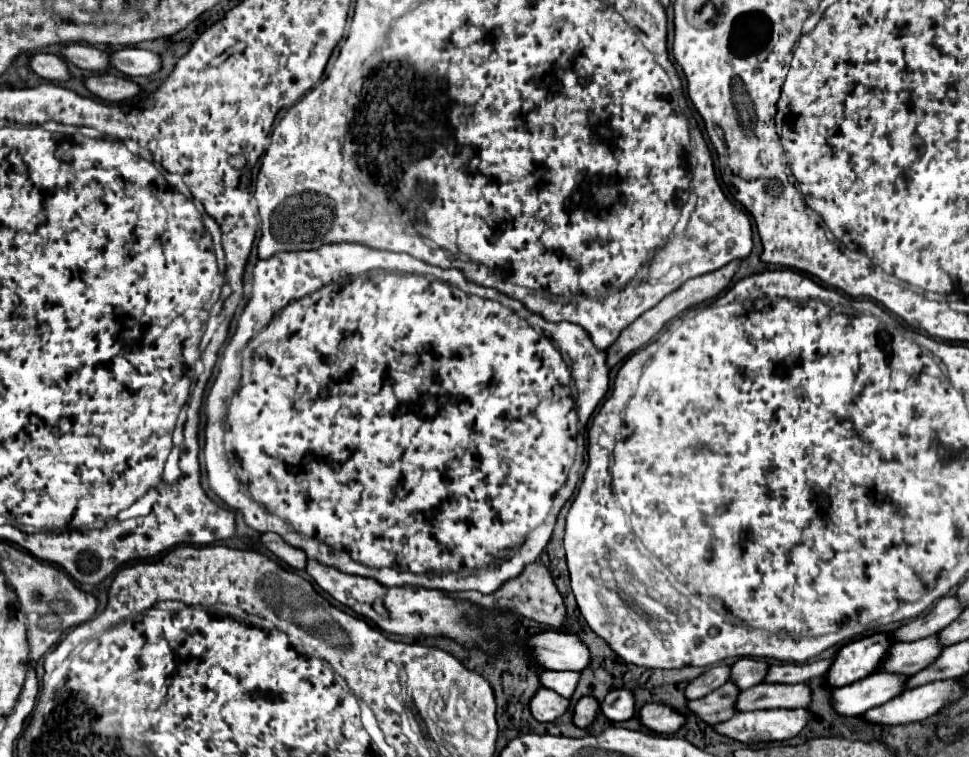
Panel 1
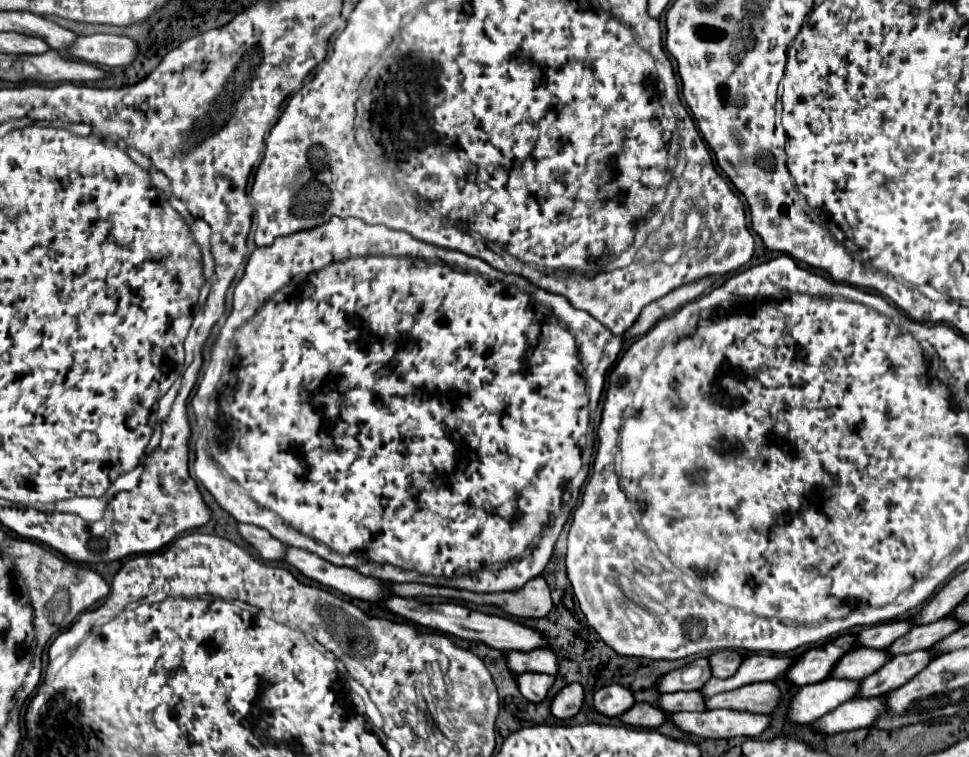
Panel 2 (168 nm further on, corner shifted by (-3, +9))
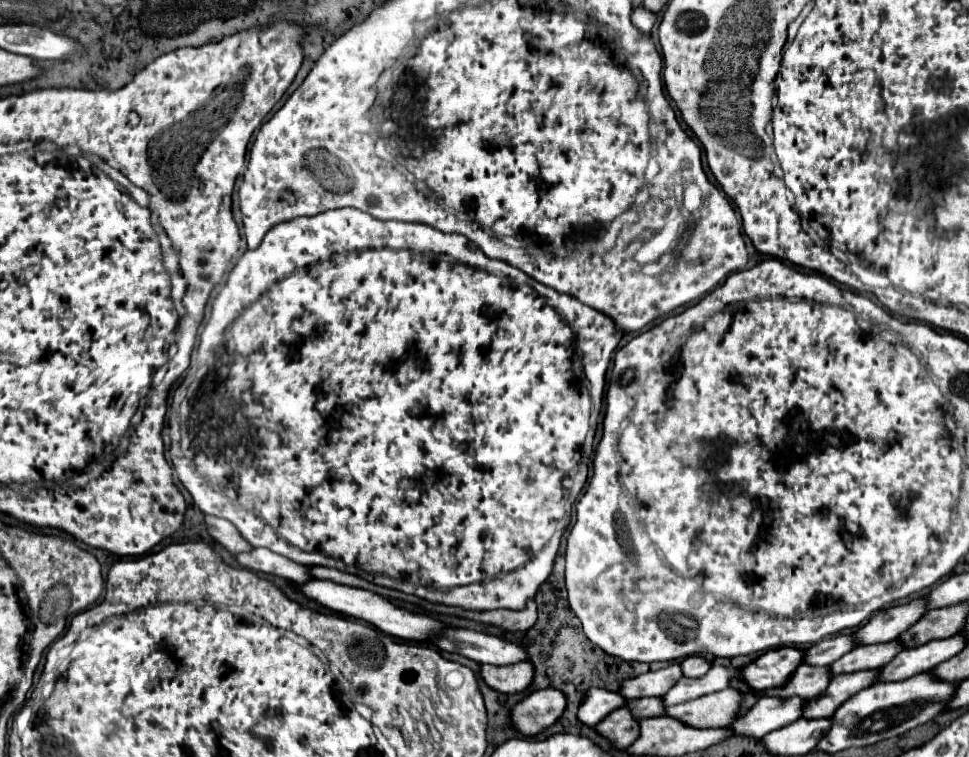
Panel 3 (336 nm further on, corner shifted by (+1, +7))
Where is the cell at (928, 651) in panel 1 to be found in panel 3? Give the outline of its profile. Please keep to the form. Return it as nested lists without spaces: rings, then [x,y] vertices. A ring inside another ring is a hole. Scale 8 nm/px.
[[[800,665],[800,669],[796,669],[796,673],[788,681],[788,685],[784,685],[782,689],[768,689],[768,691],[764,691],[764,695],[778,695],[778,697],[798,695],[798,697],[814,699],[814,697],[820,697],[820,693],[824,693],[824,689],[828,689],[828,681],[832,681],[830,667]]]

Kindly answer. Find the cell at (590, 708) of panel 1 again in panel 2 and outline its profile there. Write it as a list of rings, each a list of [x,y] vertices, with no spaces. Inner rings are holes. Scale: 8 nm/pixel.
[[[570,683],[554,695],[554,699],[550,701],[550,713],[556,719],[570,719],[580,711],[582,701],[584,701],[582,685],[580,683]]]

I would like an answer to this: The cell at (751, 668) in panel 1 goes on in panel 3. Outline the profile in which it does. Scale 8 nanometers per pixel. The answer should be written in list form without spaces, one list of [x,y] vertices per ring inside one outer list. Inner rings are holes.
[[[688,657],[682,661],[684,677],[704,677],[712,665],[704,657]]]

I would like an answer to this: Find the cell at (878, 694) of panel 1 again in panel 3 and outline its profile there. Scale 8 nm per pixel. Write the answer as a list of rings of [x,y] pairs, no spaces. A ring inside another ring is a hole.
[[[760,697],[758,703],[744,717],[738,717],[730,725],[730,729],[736,735],[760,739],[766,733],[782,729],[784,725],[790,725],[792,721],[800,719],[806,703],[808,699],[802,697]]]

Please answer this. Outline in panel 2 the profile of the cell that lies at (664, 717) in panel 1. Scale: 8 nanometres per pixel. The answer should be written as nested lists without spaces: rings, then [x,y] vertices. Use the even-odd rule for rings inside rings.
[[[636,703],[626,713],[620,715],[620,721],[624,725],[642,727],[642,729],[656,729],[666,721],[666,713],[650,703]]]

